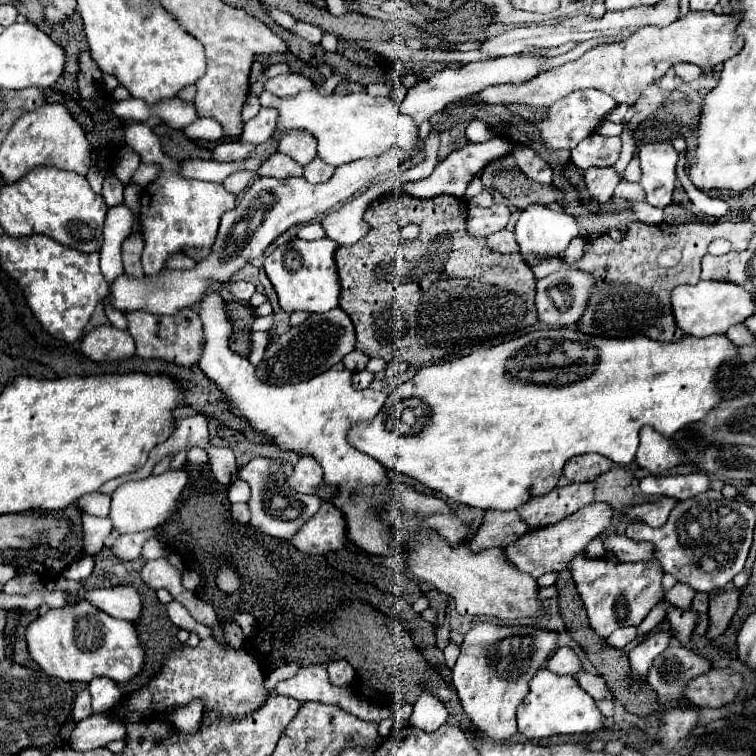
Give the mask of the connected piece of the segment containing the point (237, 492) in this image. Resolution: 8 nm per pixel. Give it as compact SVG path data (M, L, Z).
M238 479L238 481L228 489L228 501L230 501L230 503L238 503L238 501L244 501L244 503L246 503L248 495L250 495L250 487L248 487L248 483L244 483L242 479Z

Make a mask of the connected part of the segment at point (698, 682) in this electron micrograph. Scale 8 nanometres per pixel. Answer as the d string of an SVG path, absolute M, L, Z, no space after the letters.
M712 669L708 673L702 673L688 681L688 685L682 689L682 695L696 707L722 707L726 703L732 703L742 689L742 677L730 669Z

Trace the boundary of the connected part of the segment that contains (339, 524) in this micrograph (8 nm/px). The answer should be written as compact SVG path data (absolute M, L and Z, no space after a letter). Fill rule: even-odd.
M322 503L318 513L300 527L292 545L304 553L328 553L342 549L346 543L346 523L344 515L332 505Z

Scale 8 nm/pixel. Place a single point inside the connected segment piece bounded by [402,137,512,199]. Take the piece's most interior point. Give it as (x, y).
(451, 176)

